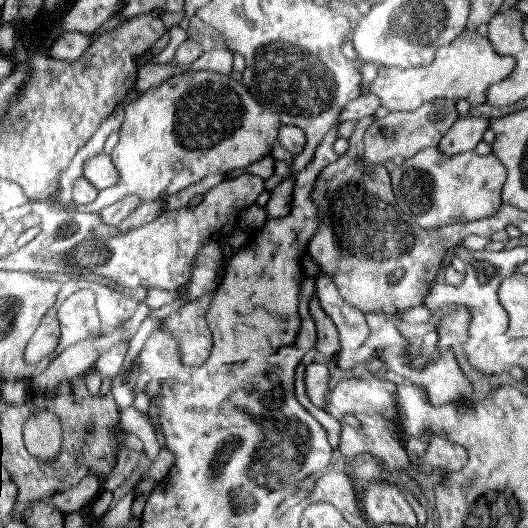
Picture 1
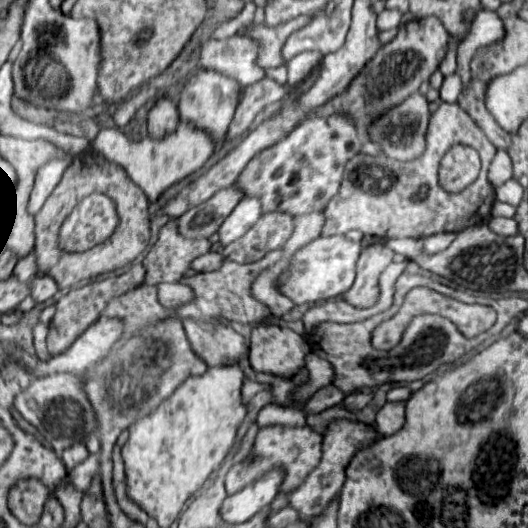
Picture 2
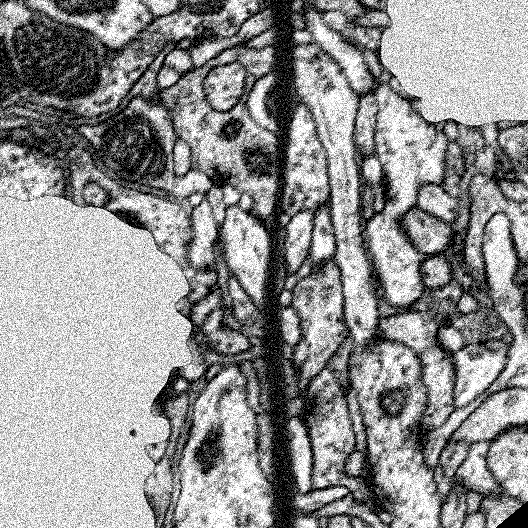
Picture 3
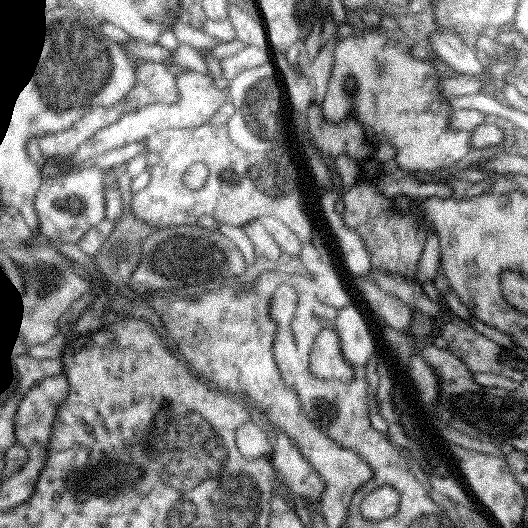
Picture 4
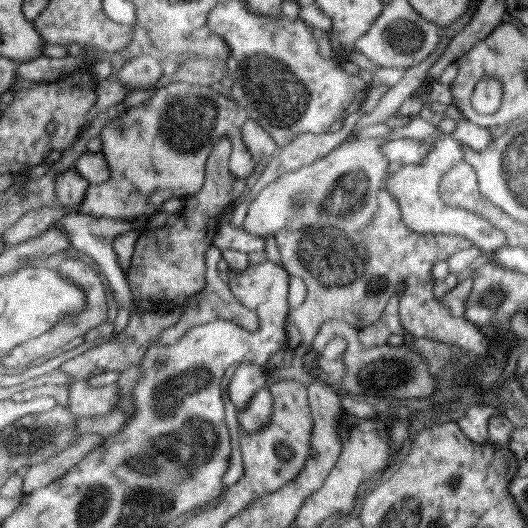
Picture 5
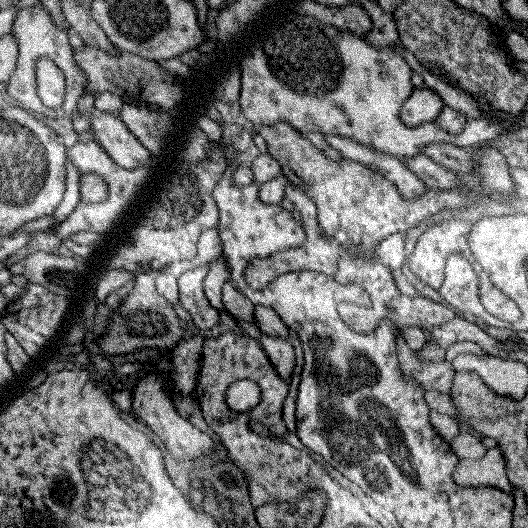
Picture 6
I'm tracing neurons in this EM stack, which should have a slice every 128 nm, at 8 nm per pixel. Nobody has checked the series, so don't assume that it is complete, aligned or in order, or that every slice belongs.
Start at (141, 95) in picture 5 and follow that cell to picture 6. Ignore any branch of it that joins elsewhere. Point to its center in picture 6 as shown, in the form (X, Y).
(383, 34)

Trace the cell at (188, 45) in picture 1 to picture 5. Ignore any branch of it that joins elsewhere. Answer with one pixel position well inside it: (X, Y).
(143, 72)

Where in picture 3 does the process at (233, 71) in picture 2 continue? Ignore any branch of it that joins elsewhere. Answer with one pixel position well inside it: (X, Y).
(434, 201)

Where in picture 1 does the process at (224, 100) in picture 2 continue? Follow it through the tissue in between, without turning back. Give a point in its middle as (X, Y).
(101, 171)

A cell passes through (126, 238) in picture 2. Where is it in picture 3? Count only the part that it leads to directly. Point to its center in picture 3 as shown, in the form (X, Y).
(416, 330)

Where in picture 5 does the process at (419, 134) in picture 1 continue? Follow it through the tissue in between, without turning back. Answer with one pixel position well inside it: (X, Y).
(296, 199)

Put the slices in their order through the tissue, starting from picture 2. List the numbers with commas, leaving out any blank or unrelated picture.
2, 3, 4, 5, 6, 1

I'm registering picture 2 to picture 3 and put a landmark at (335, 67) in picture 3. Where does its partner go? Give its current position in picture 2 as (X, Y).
(360, 44)

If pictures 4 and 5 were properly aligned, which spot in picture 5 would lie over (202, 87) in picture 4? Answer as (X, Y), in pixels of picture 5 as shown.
(426, 171)

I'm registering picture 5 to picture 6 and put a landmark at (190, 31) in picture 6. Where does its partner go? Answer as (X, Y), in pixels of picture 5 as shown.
(356, 49)

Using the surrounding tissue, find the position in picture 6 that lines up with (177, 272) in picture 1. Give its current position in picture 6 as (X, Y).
(362, 225)

